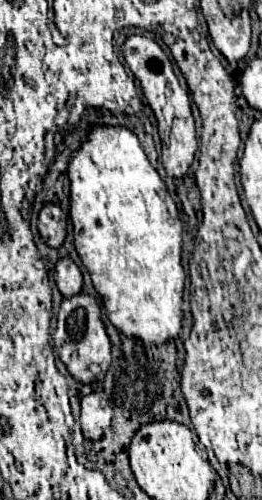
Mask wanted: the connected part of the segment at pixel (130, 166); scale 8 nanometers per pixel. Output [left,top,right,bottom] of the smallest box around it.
[67,124,185,344]

